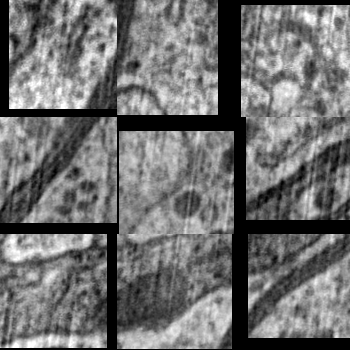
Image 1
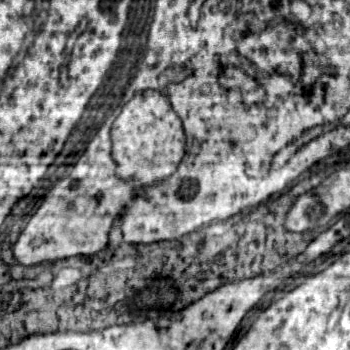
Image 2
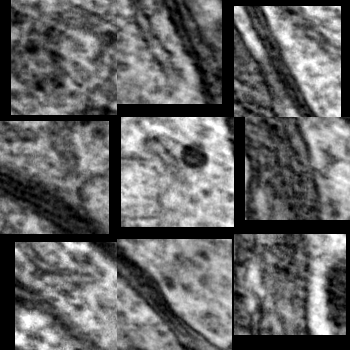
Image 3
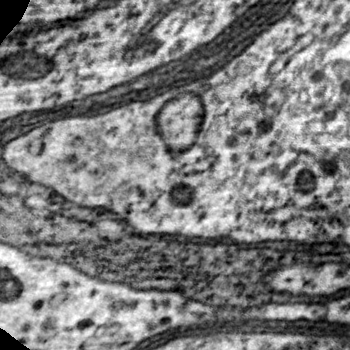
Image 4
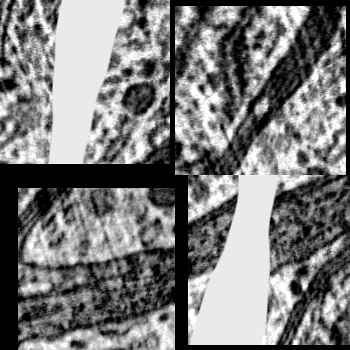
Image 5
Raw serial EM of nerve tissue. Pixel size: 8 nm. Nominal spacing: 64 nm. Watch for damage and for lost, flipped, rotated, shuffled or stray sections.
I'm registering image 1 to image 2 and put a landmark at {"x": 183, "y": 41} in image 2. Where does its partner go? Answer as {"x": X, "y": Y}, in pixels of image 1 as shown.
{"x": 167, "y": 39}

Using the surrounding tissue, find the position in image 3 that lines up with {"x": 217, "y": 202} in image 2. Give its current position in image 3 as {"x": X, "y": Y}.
{"x": 212, "y": 131}

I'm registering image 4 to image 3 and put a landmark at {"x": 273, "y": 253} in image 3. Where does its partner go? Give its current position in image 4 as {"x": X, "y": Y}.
{"x": 46, "y": 228}

